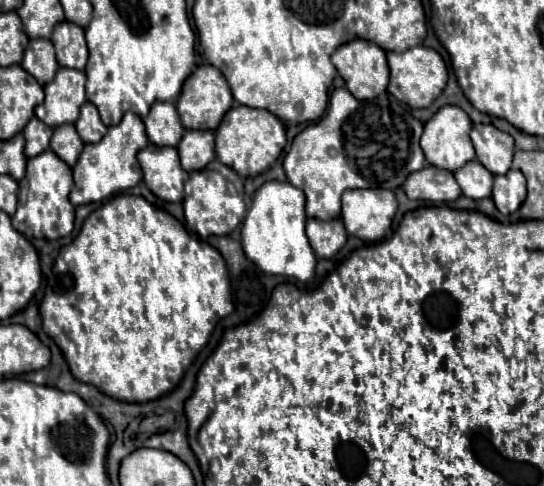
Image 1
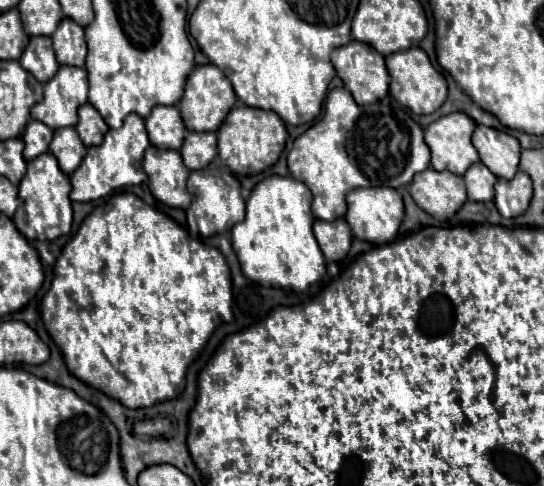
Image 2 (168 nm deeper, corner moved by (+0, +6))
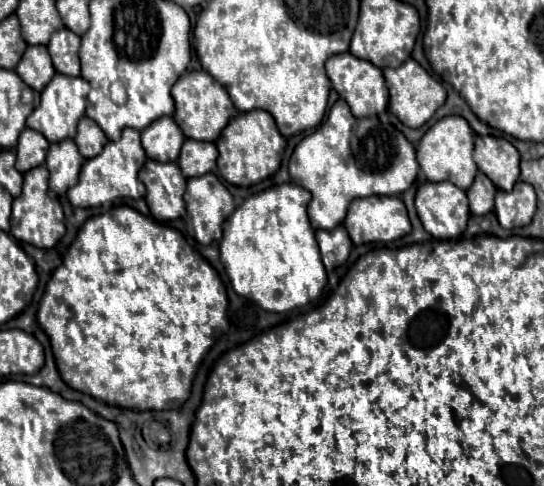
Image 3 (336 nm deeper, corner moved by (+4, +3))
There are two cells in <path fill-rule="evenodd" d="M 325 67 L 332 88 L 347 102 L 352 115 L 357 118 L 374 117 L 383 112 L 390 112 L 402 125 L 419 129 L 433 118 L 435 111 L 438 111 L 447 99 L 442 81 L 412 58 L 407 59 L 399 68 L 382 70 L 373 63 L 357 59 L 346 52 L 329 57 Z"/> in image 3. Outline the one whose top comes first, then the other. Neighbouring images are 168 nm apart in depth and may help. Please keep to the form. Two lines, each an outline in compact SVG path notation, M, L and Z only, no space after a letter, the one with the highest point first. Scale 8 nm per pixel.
M349 52L332 55L327 59L325 67L332 88L337 91L341 99L347 102L353 116L367 118L378 116L383 112L387 113L390 93L382 69L375 67L369 61L357 59Z
M407 59L399 68L385 68L382 73L390 93L387 112L393 113L406 127L421 128L446 102L447 93L442 81L431 71L426 71L415 59Z

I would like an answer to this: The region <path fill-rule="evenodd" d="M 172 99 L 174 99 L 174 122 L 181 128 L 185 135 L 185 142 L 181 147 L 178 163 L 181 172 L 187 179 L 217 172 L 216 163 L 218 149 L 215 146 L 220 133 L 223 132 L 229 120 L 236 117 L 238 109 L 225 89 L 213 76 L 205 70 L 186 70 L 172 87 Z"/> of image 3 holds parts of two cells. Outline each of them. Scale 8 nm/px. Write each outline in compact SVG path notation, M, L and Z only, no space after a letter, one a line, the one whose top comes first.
M186 70L172 87L174 99L174 122L181 128L186 139L215 142L223 132L229 120L236 117L238 109L225 89L205 70Z
M186 139L181 147L178 163L181 172L187 179L217 172L218 149L215 142Z

